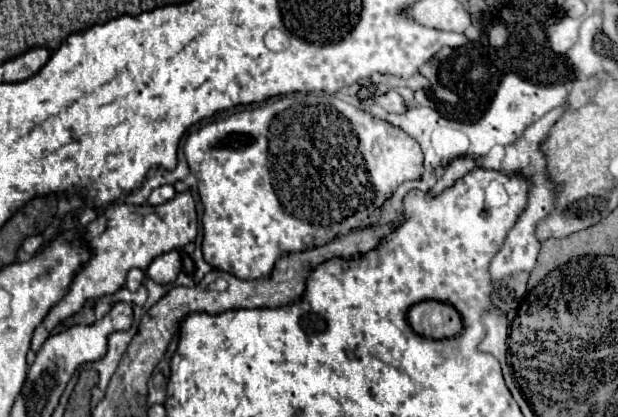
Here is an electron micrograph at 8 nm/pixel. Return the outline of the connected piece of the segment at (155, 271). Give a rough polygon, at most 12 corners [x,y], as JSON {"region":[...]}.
{"region":[[180,252],[158,256],[148,276],[158,284],[174,282],[180,272]]}

